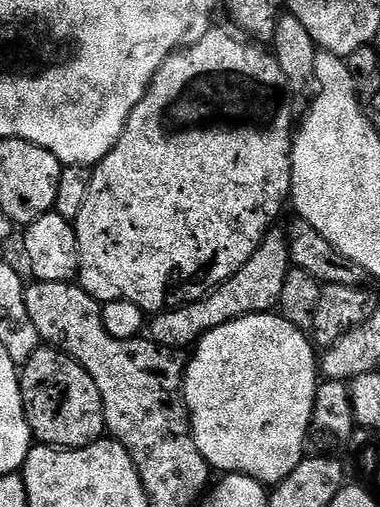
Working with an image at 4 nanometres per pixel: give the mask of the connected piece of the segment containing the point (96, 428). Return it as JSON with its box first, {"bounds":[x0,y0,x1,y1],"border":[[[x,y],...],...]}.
{"bounds":[20,346,106,449],"border":[[[42,346],[20,368],[21,396],[25,420],[38,444],[58,449],[86,447],[106,434],[103,401],[95,381],[69,355]]]}

